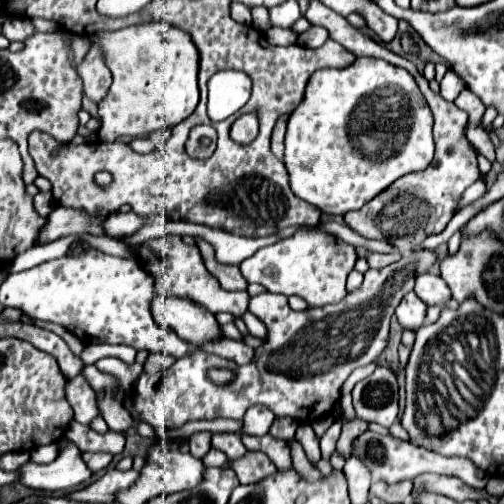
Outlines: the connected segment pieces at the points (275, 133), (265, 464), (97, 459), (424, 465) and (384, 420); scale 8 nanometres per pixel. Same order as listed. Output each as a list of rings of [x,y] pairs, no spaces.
[[[282,114],[276,120],[276,126],[272,130],[272,154],[282,160],[284,156],[284,132],[286,132],[286,122],[288,122],[288,114]]]
[[[248,452],[240,460],[230,460],[230,468],[238,474],[240,484],[256,484],[276,472],[274,462],[264,452]]]
[[[86,452],[82,454],[86,466],[92,470],[92,472],[98,472],[102,468],[106,468],[110,462],[112,462],[112,456],[110,454],[92,454],[92,452]]]
[[[366,430],[364,434],[360,434],[352,440],[352,446],[354,446],[354,452],[358,454],[358,458],[368,466],[372,478],[384,480],[386,484],[396,484],[400,480],[414,480],[418,474],[424,474],[424,472],[456,476],[456,478],[462,478],[462,482],[466,482],[472,488],[484,488],[488,482],[486,474],[482,474],[482,470],[474,470],[474,464],[466,462],[466,458],[446,458],[446,456],[440,456],[426,448],[420,448],[420,446],[414,446],[400,438],[394,438],[390,434],[382,436],[382,434]]]
[[[378,366],[374,374],[360,380],[354,390],[354,408],[358,418],[392,426],[398,418],[398,382],[392,370]]]

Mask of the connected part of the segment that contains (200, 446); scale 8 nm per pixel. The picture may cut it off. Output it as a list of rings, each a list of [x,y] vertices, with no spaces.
[[[210,432],[192,434],[192,436],[190,436],[190,454],[192,454],[194,458],[204,458],[204,456],[208,454],[208,450],[212,448],[210,438],[212,438]]]

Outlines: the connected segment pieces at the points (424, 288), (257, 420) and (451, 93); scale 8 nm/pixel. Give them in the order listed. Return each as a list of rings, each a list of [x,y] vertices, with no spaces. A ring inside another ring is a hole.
[[[432,272],[420,274],[416,278],[416,288],[414,292],[418,294],[420,300],[424,300],[428,306],[446,306],[448,300],[452,300],[452,292],[448,284],[440,278],[434,276]]]
[[[254,406],[244,416],[244,428],[242,428],[242,432],[262,436],[262,434],[266,434],[270,430],[274,418],[276,418],[274,412],[270,412],[266,406]]]
[[[452,70],[442,78],[440,82],[440,94],[446,100],[454,100],[462,90],[466,88],[466,84],[462,82],[462,78],[458,78],[458,74],[454,74]]]

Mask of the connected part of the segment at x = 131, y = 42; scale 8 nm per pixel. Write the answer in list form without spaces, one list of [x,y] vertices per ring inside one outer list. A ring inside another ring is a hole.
[[[148,22],[140,26],[128,26],[118,32],[102,34],[102,48],[106,52],[106,62],[112,72],[112,86],[102,102],[98,102],[98,116],[102,128],[98,132],[100,140],[112,142],[120,136],[142,138],[160,128],[170,128],[188,118],[198,106],[198,50],[190,40],[190,34],[184,30],[170,26],[168,22]]]

